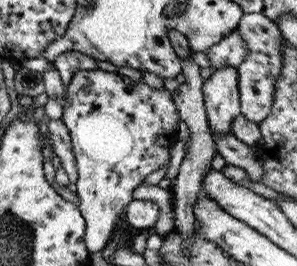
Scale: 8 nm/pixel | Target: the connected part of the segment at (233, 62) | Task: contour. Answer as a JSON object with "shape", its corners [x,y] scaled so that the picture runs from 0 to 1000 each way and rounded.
{"shape":[[[791,113],[727,165],[707,173],[687,199],[700,229],[707,229],[704,252],[734,259],[747,248],[781,248],[795,256],[798,244],[822,229],[825,169]]]}

